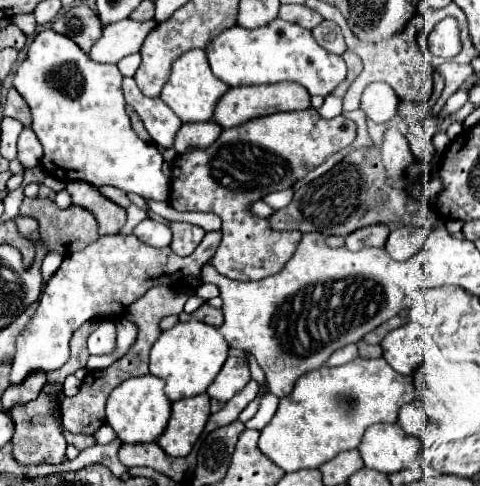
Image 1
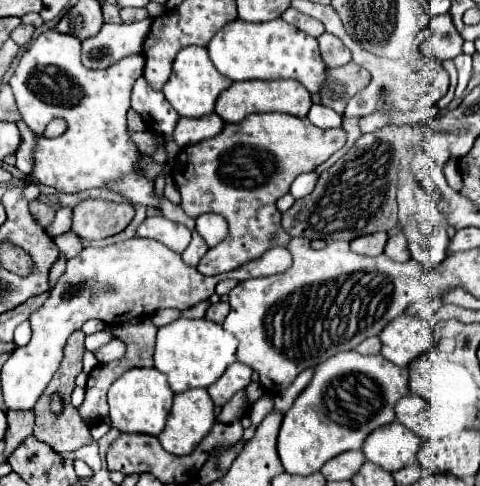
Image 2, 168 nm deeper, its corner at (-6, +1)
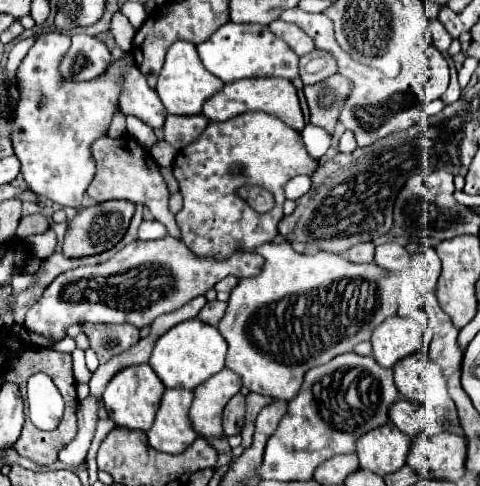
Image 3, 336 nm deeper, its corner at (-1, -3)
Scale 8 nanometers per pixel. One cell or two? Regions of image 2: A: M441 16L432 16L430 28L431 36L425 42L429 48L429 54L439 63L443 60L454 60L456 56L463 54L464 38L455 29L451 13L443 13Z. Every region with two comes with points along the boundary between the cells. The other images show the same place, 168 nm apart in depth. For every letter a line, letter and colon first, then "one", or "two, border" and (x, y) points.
A: one

